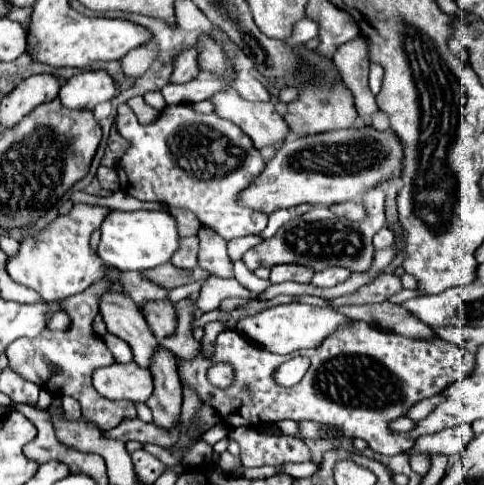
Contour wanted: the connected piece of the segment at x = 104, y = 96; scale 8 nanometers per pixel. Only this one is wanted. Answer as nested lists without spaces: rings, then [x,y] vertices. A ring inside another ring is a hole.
[[[83,71],[79,75],[73,75],[69,81],[61,85],[59,91],[59,99],[63,105],[67,105],[67,109],[93,109],[97,103],[109,101],[115,95],[117,95],[117,87],[105,71]]]

